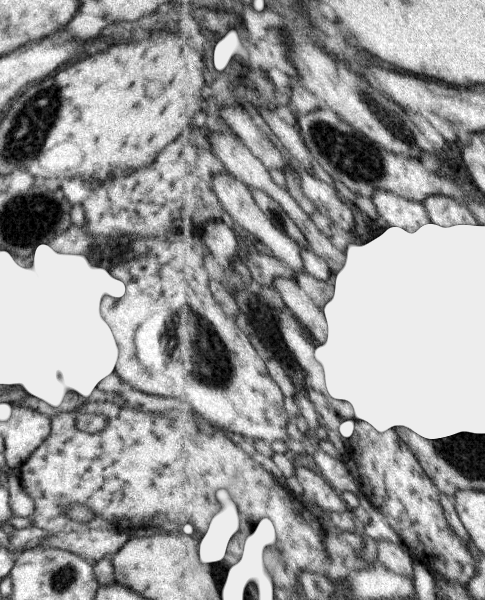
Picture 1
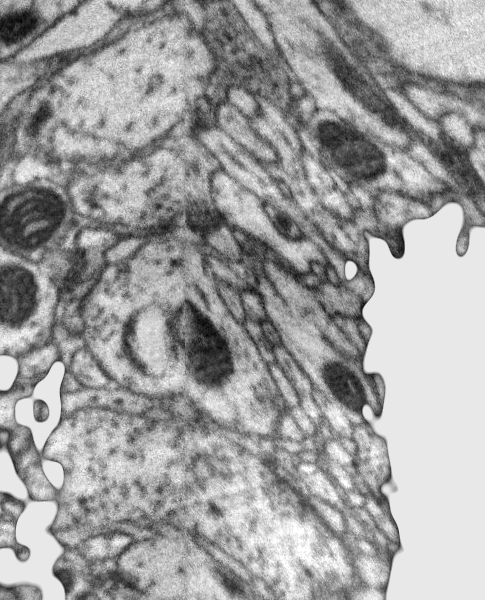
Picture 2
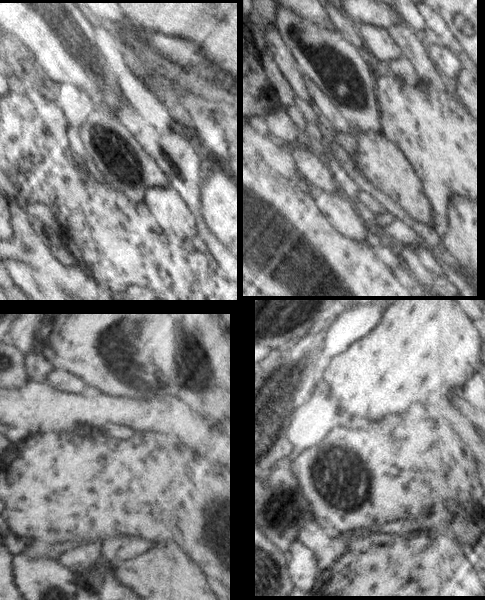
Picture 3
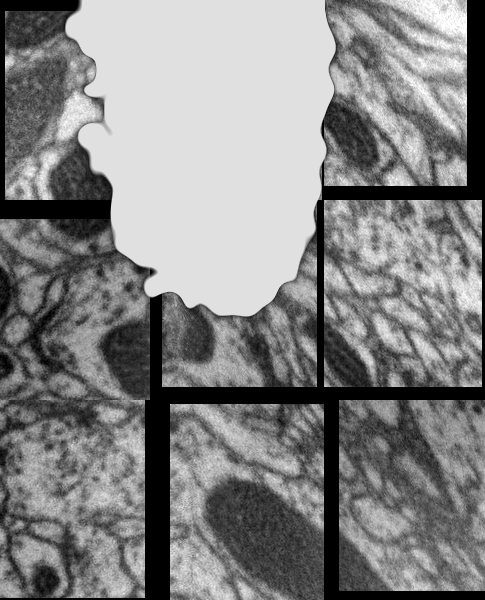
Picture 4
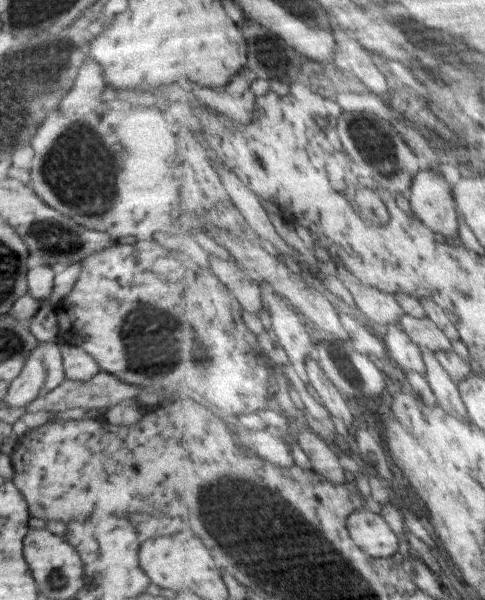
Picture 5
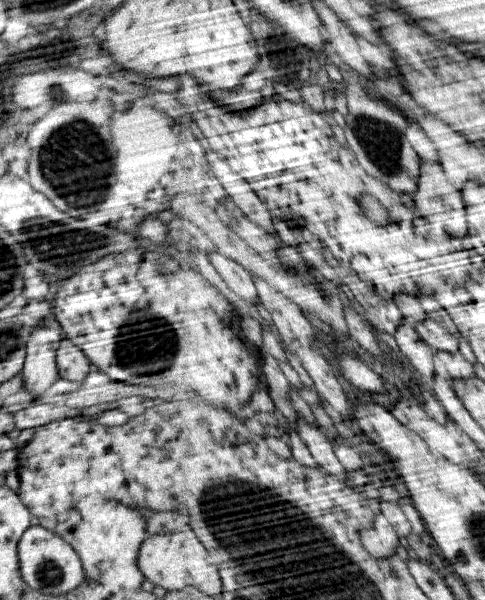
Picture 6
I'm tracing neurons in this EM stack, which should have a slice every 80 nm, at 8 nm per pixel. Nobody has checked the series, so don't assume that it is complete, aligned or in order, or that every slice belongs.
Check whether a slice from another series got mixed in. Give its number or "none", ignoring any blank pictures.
none

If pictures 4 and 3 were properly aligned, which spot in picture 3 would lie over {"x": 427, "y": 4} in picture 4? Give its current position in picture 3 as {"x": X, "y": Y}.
{"x": 198, "y": 22}

